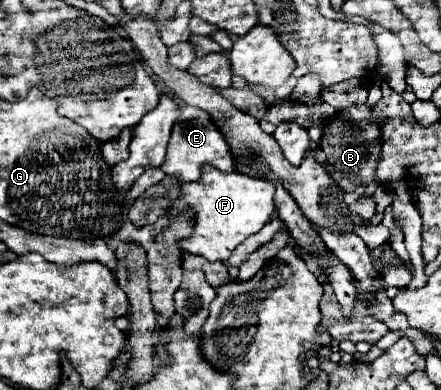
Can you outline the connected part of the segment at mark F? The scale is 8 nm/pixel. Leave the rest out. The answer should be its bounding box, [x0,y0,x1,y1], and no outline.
[166,164,274,262]

